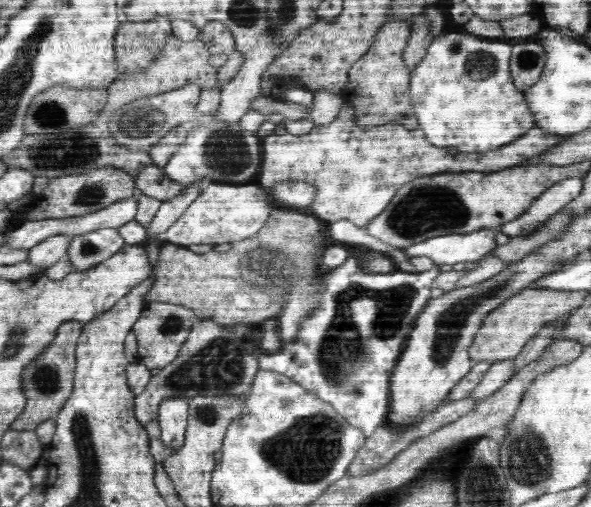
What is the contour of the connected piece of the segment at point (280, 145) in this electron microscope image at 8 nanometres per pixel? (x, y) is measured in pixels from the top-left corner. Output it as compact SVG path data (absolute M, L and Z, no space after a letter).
M344 102L340 116L330 125L315 126L307 135L272 134L262 139L262 164L258 175L262 188L272 188L272 185L290 179L310 185L314 183L318 195L316 203L312 203L314 211L308 213L316 213L315 217L329 223L346 218L358 227L366 227L388 207L400 187L414 179L448 172L490 174L521 166L528 159L539 157L561 143L556 135L545 134L540 127L534 127L528 135L516 139L516 143L508 143L494 151L448 155L448 149L428 143L420 129L408 129L395 122L360 128L355 119L355 108Z

